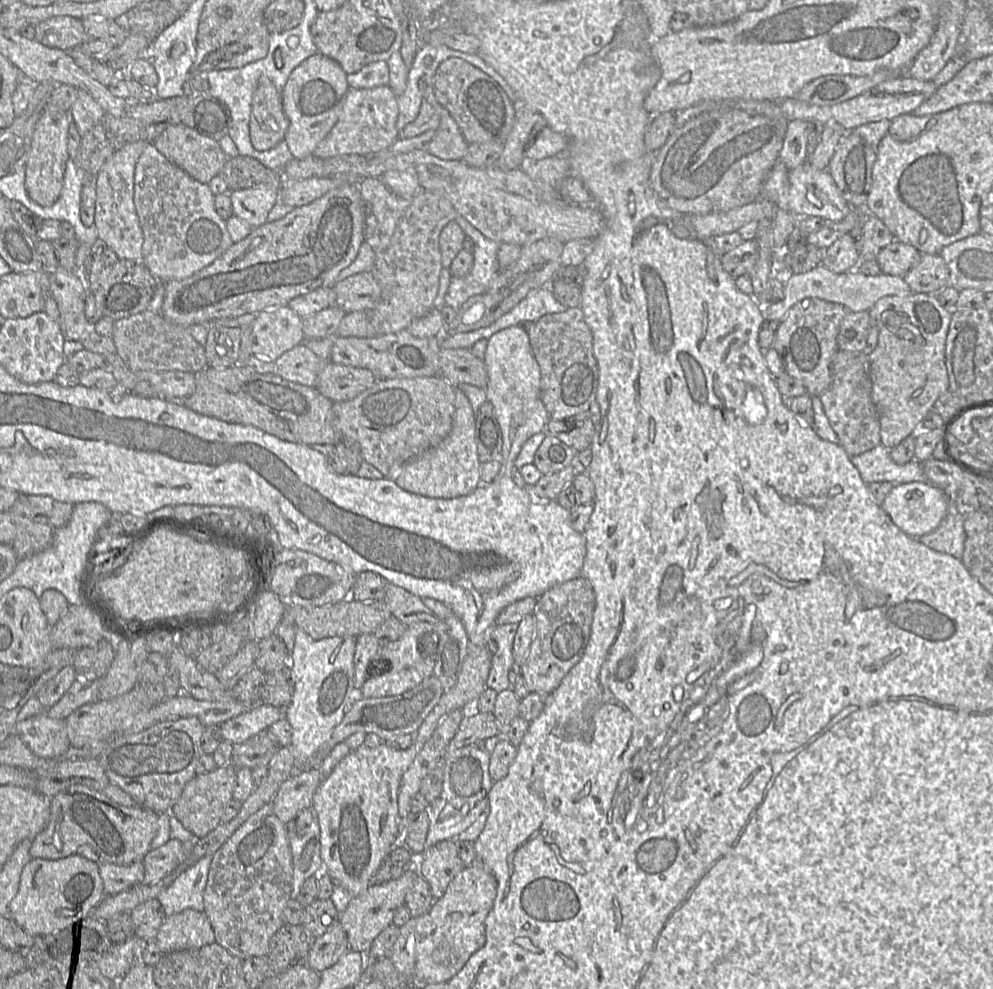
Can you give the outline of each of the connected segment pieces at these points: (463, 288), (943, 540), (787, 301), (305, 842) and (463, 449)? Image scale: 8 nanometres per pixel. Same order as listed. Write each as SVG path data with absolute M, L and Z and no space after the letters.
M462 216L454 221L474 244L472 269L463 277L453 277L444 297L445 305L458 311L470 297L484 294L489 289L499 272L497 252L500 244L485 237Z
M949 502L947 514L940 525L934 531L920 536L918 540L935 551L950 554L961 560L966 539L964 517L954 504Z
M823 264L801 274L782 273L784 279L784 297L774 303L764 304L766 320L780 322L790 308L806 298L820 298L826 301L839 303L846 306L849 311L868 311L884 296L906 296L912 293L903 277L888 274L868 276L856 269L845 273L834 273Z
M291 819L286 823L286 830L293 863L291 899L296 899L305 880L324 871L320 827L318 820L313 820L308 832L300 836L296 832L295 819Z
M455 387L455 413L452 429L437 446L407 462L394 476L399 487L425 497L456 498L473 492L480 484L480 465L476 444L476 417L467 398Z

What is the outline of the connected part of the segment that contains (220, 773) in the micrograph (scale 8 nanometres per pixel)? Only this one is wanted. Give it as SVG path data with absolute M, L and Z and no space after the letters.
M232 764L217 767L215 770L196 774L184 787L183 792L172 806L172 813L195 838L203 838L220 823L225 807L233 797L236 770Z

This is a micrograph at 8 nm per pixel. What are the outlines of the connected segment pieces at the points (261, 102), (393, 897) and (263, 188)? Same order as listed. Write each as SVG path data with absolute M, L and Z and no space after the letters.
M262 77L251 104L249 135L253 147L259 151L273 148L284 140L288 125L281 92L267 77Z
M409 868L399 878L384 884L371 884L360 895L342 902L338 921L347 934L350 951L368 952L374 939L392 924L398 907L404 905L404 898L414 878L415 868Z
M257 184L247 189L230 191L232 215L256 228L267 223L267 216L280 199L280 189L268 184Z

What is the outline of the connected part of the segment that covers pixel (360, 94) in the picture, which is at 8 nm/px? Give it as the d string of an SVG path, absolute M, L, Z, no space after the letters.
M389 85L369 89L349 87L337 122L312 155L319 158L338 155L372 156L383 151L399 138L396 128L398 114L397 97Z

